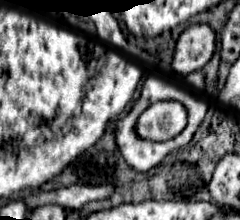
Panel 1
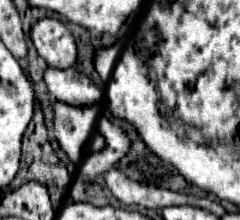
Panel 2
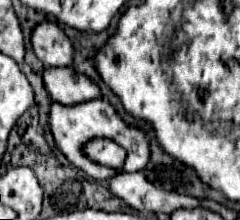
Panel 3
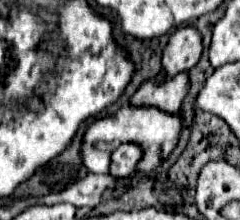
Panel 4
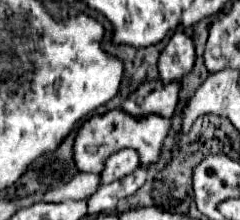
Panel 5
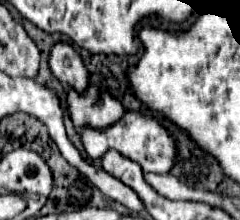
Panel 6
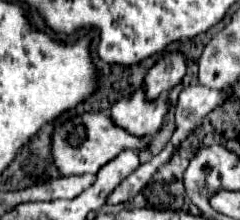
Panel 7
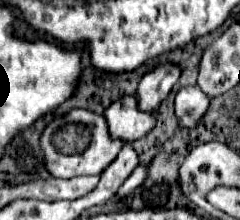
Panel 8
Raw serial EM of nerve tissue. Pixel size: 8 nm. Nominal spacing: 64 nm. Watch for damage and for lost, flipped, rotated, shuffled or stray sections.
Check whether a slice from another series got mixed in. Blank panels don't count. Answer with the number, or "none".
none

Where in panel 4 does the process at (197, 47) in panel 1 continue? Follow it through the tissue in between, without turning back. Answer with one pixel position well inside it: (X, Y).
(185, 48)

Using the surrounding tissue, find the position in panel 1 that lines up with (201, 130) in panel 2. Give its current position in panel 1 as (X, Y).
(35, 120)

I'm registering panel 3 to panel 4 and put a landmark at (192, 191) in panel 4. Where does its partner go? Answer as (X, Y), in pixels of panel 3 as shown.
(47, 191)

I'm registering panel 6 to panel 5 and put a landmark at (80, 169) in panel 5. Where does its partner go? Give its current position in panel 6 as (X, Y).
(159, 169)

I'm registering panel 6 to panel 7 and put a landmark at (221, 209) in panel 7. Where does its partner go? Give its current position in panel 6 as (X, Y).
(18, 209)

